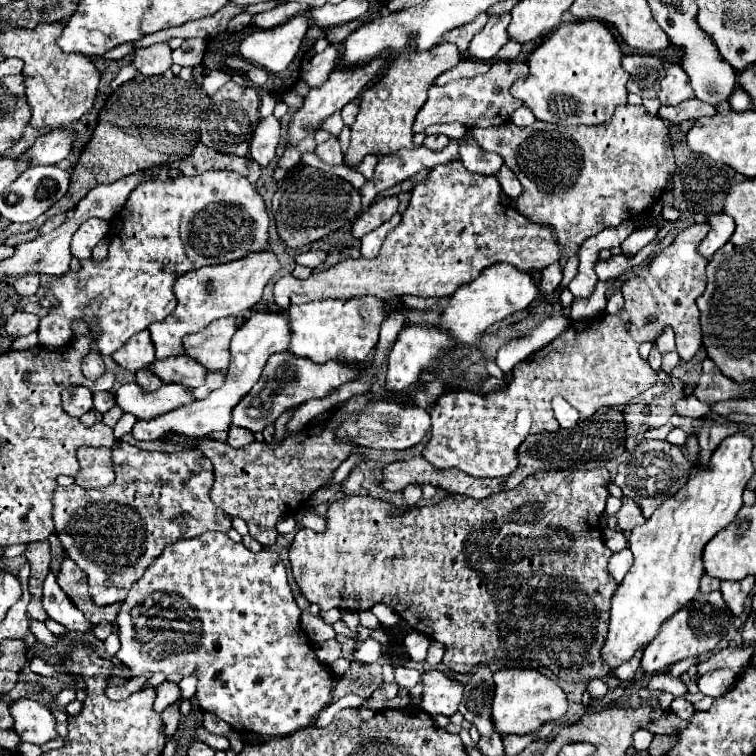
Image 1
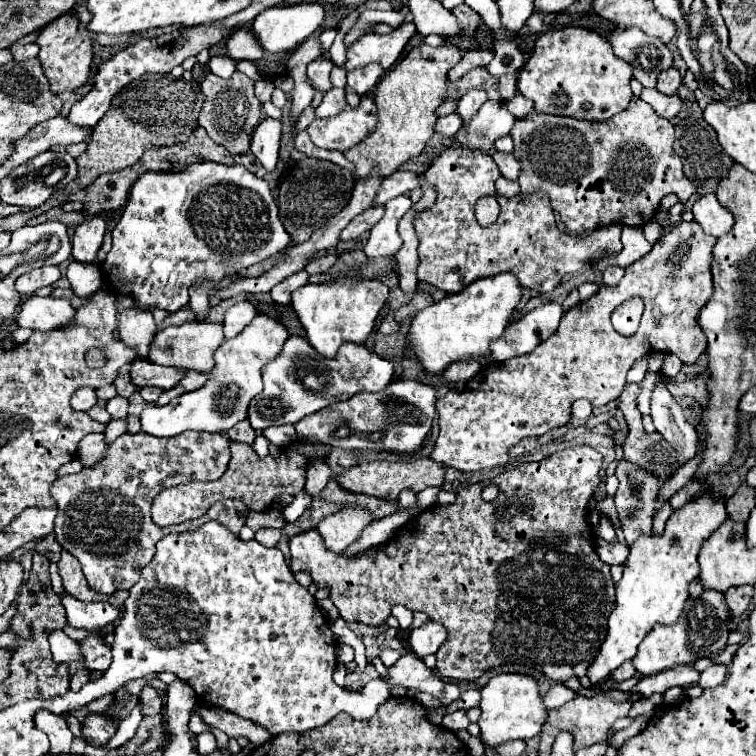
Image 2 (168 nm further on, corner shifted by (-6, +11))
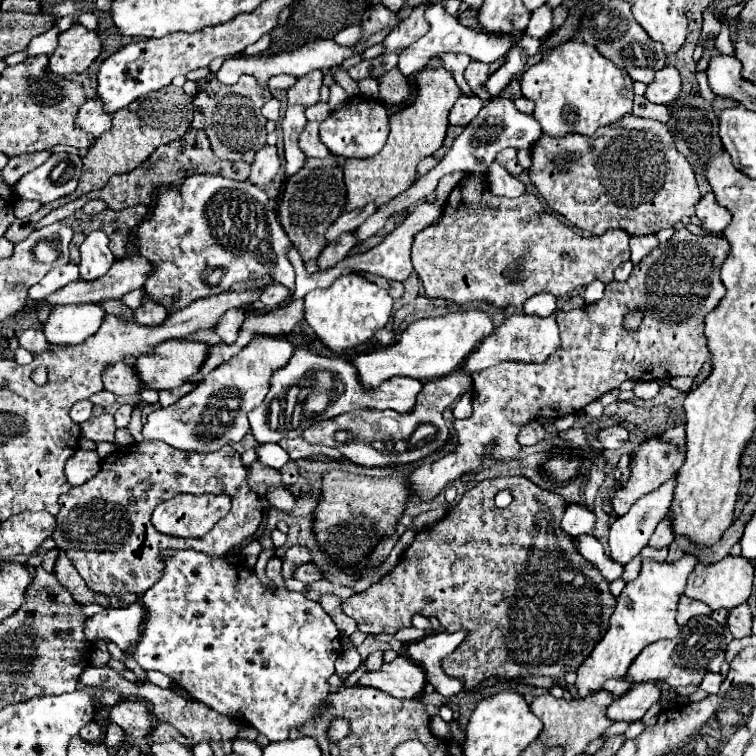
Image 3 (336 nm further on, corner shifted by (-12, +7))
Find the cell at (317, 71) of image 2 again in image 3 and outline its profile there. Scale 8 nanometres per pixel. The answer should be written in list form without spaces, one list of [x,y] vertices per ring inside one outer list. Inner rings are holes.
[[[310,72],[308,76],[298,78],[296,86],[288,90],[288,104],[302,104],[312,106],[320,100],[320,86],[322,86],[322,72]]]

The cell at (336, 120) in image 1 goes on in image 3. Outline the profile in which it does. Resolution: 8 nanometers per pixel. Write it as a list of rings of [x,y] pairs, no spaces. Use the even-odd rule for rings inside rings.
[[[332,84],[330,86],[330,102],[328,102],[330,104],[330,110],[338,110],[346,102],[346,98],[348,98],[346,92],[338,84]]]

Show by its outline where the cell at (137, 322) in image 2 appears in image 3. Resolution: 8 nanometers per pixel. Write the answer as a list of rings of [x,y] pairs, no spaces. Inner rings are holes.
[[[144,294],[144,302],[140,308],[134,310],[134,322],[138,324],[144,324],[144,326],[156,326],[156,324],[162,324],[166,320],[168,312],[162,304],[156,304],[150,296]]]

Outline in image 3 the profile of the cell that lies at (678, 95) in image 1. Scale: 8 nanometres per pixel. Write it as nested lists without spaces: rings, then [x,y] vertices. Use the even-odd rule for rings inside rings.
[[[664,66],[656,72],[654,80],[646,88],[646,98],[654,104],[668,104],[680,94],[680,74],[672,66]]]

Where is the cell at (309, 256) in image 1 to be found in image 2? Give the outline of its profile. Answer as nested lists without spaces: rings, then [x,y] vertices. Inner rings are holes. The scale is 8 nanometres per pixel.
[[[328,254],[322,258],[314,258],[310,264],[306,264],[306,272],[308,274],[316,274],[316,272],[328,272],[328,268],[336,262],[336,256]]]

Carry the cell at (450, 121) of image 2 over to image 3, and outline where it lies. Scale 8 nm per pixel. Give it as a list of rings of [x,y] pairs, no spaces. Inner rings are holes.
[[[470,94],[470,96],[460,96],[460,100],[456,100],[456,104],[454,104],[454,108],[452,108],[452,112],[450,112],[450,124],[454,124],[454,126],[466,126],[466,124],[470,124],[476,116],[478,116],[478,112],[480,112],[480,108],[484,106],[484,102],[478,98],[478,96],[474,96],[474,94]]]

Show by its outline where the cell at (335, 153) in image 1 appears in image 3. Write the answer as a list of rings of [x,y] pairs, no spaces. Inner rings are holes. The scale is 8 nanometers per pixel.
[[[356,96],[350,98],[342,108],[330,112],[330,116],[320,124],[320,140],[334,154],[344,158],[370,158],[376,156],[388,138],[388,108],[374,98]]]

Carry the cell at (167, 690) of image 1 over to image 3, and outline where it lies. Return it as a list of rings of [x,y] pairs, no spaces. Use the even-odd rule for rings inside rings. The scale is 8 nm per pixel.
[[[124,700],[110,710],[110,722],[118,724],[126,736],[144,738],[150,734],[154,722],[148,706],[136,700]]]

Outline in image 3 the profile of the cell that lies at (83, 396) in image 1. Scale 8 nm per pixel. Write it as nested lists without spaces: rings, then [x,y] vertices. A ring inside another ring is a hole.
[[[80,400],[70,408],[70,418],[76,424],[82,424],[84,420],[88,420],[92,416],[92,402],[90,400]]]

